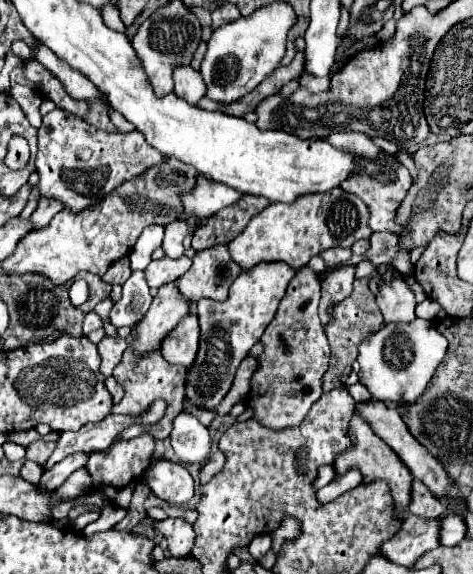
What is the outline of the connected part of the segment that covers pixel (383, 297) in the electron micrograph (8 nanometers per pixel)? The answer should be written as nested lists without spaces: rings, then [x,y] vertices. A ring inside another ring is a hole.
[[[396,274],[390,284],[384,282],[384,286],[380,288],[380,292],[376,296],[376,302],[384,316],[384,324],[416,320],[414,294],[408,288],[408,284],[404,282],[404,276],[400,276],[400,274]]]

